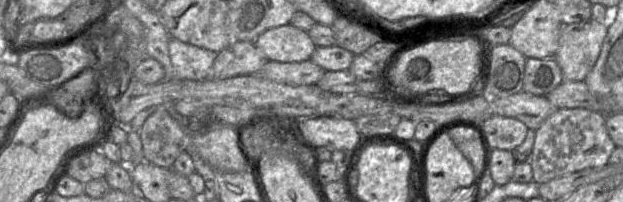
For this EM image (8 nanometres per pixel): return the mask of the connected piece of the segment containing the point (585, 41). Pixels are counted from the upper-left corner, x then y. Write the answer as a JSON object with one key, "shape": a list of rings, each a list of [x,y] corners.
{"shape":[[[593,19],[573,24],[561,24],[558,49],[554,58],[562,70],[564,81],[585,80],[597,62],[607,32],[606,25]]]}

